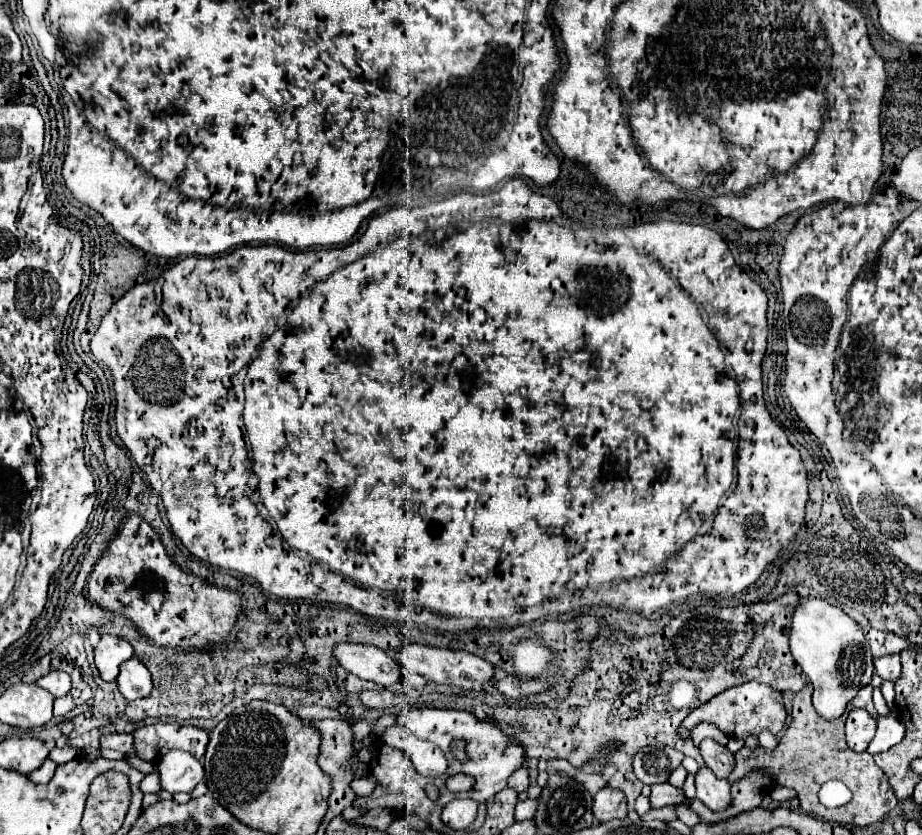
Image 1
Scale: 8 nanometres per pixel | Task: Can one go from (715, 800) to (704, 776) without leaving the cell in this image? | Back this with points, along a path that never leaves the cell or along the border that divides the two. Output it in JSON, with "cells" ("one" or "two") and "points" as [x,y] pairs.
{"cells":"one","points":[[710,788]]}

